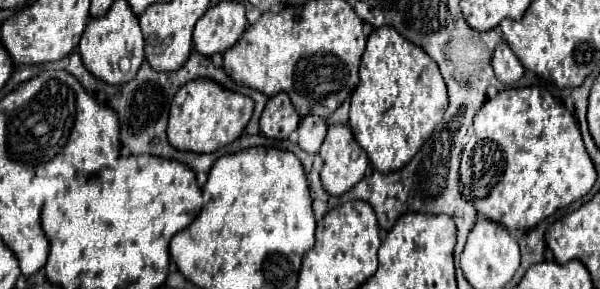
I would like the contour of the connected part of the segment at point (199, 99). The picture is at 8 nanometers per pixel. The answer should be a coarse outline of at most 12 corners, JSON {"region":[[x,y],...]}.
{"region":[[213,80],[181,86],[167,136],[215,152],[239,138],[255,102]]}

